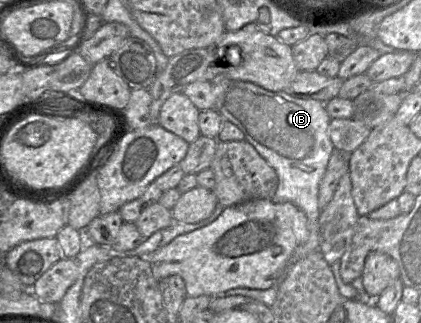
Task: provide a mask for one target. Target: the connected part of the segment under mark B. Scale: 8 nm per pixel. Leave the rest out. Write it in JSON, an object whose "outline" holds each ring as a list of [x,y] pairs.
{"outline":[[[218,78],[213,83],[215,95],[215,110],[223,117],[236,125],[248,141],[266,162],[276,171],[279,183],[272,201],[275,203],[293,203],[301,209],[308,220],[309,236],[289,259],[289,267],[302,260],[307,254],[319,250],[319,216],[318,206],[319,185],[326,171],[329,159],[334,152],[333,144],[329,137],[329,124],[331,121],[325,109],[325,103],[314,99],[296,98],[284,91],[273,92],[266,90],[252,82]]]}

